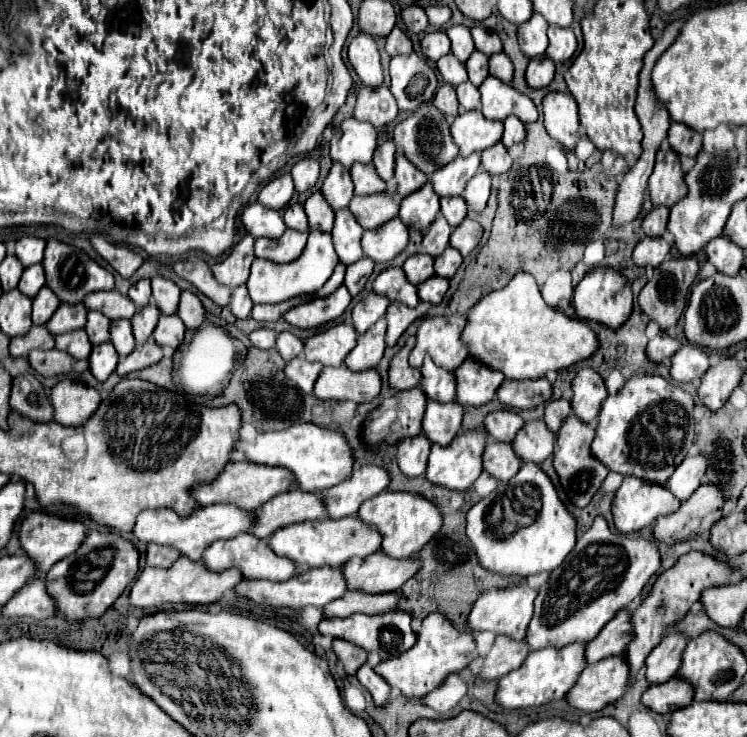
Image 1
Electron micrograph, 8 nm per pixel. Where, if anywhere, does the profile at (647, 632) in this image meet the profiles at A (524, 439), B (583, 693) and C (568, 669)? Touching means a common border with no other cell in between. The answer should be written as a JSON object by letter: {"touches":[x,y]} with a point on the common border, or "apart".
{"A":"apart","B":{"touches":[629,667]},"C":"apart"}

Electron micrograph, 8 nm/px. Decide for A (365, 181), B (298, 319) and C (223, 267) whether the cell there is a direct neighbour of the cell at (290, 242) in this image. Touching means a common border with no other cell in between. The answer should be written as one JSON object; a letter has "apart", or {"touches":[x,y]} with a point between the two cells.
{"A":"apart","B":"apart","C":{"touches":[254,249]}}

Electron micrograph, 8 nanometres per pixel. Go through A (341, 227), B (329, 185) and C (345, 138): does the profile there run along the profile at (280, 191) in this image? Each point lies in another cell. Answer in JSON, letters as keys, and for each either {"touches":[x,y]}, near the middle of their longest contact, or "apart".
{"A":"apart","B":"apart","C":"apart"}

